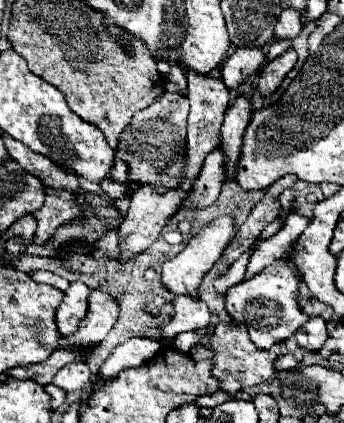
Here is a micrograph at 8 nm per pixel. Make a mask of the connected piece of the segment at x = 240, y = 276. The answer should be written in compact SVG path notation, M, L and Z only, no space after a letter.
M255 246L247 248L247 252L245 252L239 260L235 260L235 264L231 264L231 266L229 266L229 268L219 276L219 278L215 278L213 284L215 284L217 294L225 294L227 288L231 288L231 286L235 286L235 284L239 284L239 282L245 280L247 264L249 264L249 258L251 258L253 250L255 250Z

